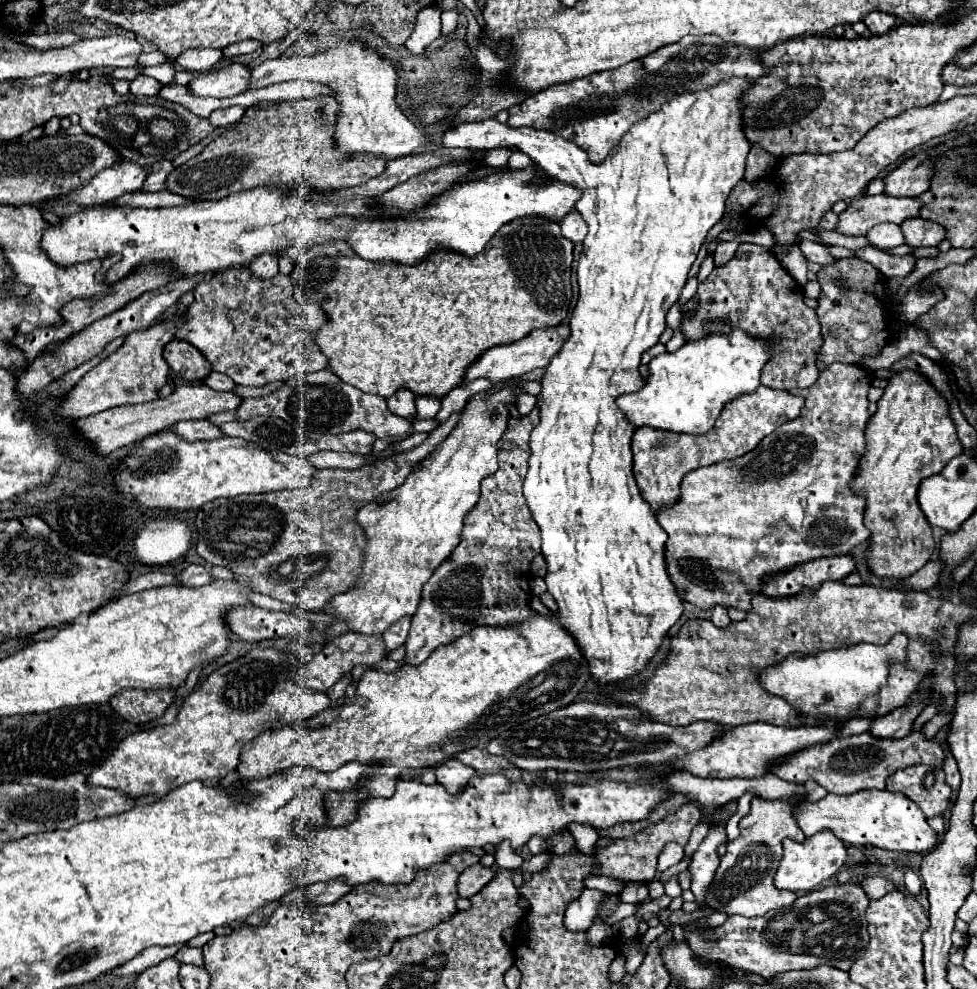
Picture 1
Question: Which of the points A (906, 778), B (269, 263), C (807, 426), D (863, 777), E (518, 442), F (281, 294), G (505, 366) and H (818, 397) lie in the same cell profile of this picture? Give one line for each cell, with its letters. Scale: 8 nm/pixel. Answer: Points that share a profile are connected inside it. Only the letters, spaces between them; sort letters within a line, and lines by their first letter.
A
B
C H
D
E
F
G

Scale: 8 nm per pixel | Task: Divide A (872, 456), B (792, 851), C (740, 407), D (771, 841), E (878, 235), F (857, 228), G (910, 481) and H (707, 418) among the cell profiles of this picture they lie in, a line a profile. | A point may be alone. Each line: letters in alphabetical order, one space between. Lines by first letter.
A G
B
C
D
E
F
H

